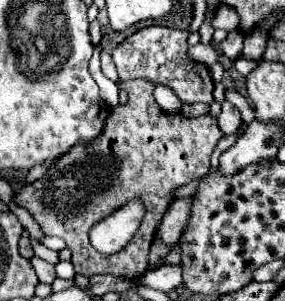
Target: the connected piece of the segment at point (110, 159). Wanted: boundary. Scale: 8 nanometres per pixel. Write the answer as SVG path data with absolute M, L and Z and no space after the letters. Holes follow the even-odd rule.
M147 79L119 81L117 85L127 91L127 105L113 107L101 135L95 141L75 145L47 171L45 177L17 191L15 201L33 215L45 235L57 235L67 243L77 273L87 277L111 273L117 277L139 279L147 271L149 247L163 215L173 203L175 189L209 171L211 153L223 133L217 127L217 119L209 115L193 119L183 117L181 113L165 115L155 103L155 85ZM133 197L141 197L147 207L139 233L115 255L97 253L89 243L89 229L95 221L123 207Z

